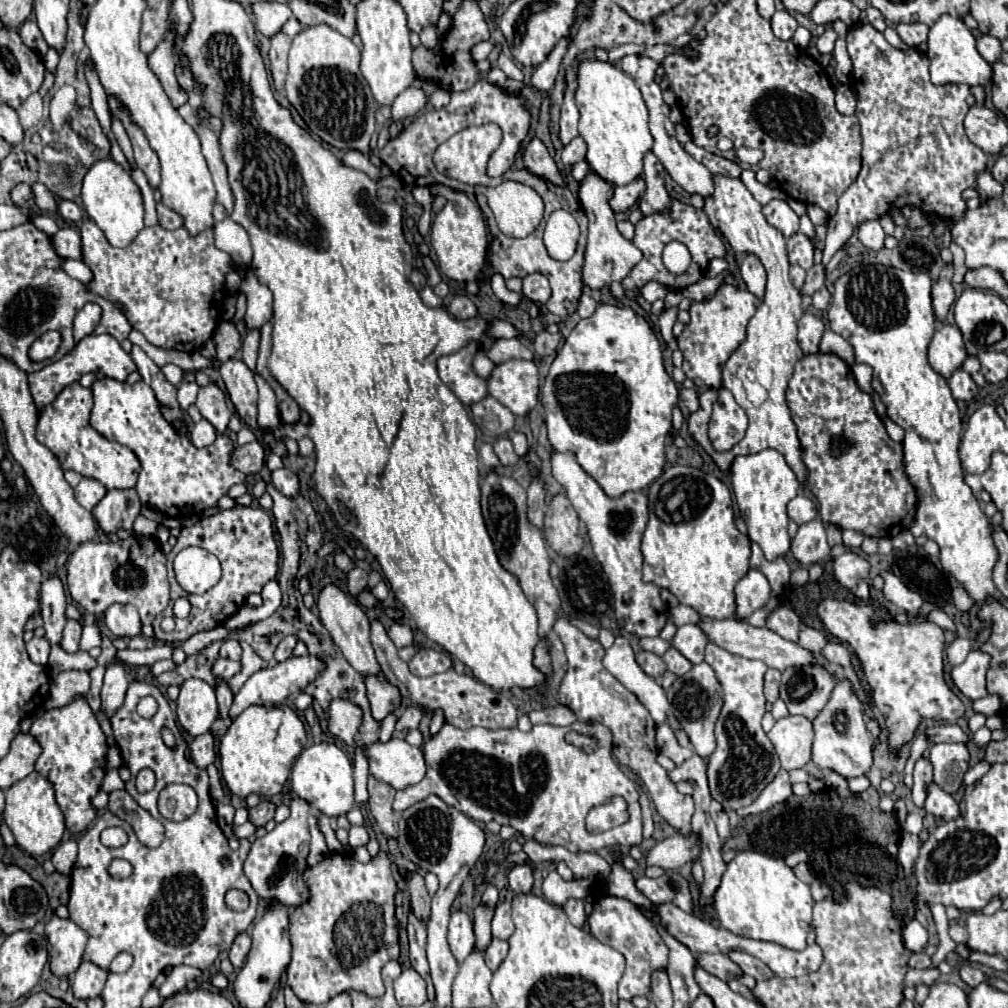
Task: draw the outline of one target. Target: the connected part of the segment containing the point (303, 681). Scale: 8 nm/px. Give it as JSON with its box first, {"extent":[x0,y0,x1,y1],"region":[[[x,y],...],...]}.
{"extent":[230,655,324,719],"region":[[[304,655],[304,657],[290,657],[284,663],[276,663],[274,667],[260,669],[234,695],[234,703],[230,707],[230,719],[236,719],[248,705],[280,705],[284,699],[288,699],[290,693],[300,693],[310,681],[314,681],[320,675],[322,667],[324,665],[318,657]]]}

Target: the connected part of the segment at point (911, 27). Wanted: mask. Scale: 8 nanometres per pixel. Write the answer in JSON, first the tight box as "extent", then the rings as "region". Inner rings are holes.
{"extent":[896,23,928,47],"region":[[[900,23],[896,27],[896,33],[902,37],[902,41],[910,47],[918,47],[928,37],[928,27],[924,23]]]}

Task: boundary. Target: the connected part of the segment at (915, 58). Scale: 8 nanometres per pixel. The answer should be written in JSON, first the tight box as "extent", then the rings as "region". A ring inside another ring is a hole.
{"extent":[822,23,986,265],"region":[[[856,23],[854,27],[850,27],[848,31],[848,37],[846,37],[846,43],[848,43],[848,55],[852,59],[852,87],[858,95],[858,105],[856,105],[856,117],[860,121],[860,131],[862,131],[862,171],[860,175],[856,177],[856,181],[846,189],[846,193],[838,199],[838,211],[836,215],[832,215],[828,219],[828,235],[826,235],[826,247],[824,247],[824,257],[822,257],[822,263],[828,265],[828,261],[832,259],[832,255],[844,245],[844,241],[854,233],[854,227],[858,223],[864,223],[868,219],[880,219],[888,209],[894,209],[894,207],[904,207],[904,205],[912,205],[912,207],[918,207],[920,211],[924,211],[926,215],[938,215],[942,219],[960,219],[964,209],[966,209],[966,201],[962,199],[962,191],[968,189],[968,187],[974,187],[974,179],[976,179],[976,173],[978,171],[984,171],[986,169],[986,153],[976,147],[964,133],[964,127],[962,127],[962,121],[964,121],[964,115],[968,113],[968,109],[974,105],[974,97],[970,93],[970,89],[966,85],[956,85],[956,83],[948,83],[948,85],[934,85],[930,81],[930,63],[928,63],[928,57],[918,51],[918,49],[908,49],[908,51],[900,51],[896,47],[892,47],[882,33],[878,33],[870,23],[862,25],[862,23]]]}

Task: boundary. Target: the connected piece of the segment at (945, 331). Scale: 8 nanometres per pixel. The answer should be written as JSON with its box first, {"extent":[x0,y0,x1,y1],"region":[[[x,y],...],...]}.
{"extent":[928,323,968,379],"region":[[[948,323],[938,325],[928,345],[928,361],[932,369],[948,379],[964,363],[966,357],[968,355],[960,329]]]}

